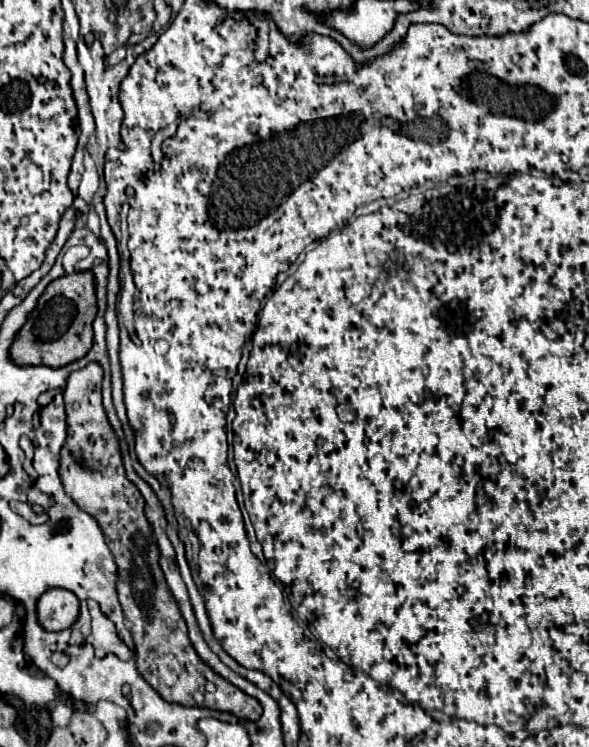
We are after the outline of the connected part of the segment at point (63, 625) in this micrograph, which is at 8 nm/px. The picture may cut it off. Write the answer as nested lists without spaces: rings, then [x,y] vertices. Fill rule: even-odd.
[[[49,589],[37,603],[37,615],[47,631],[69,629],[79,617],[79,599],[67,589]]]

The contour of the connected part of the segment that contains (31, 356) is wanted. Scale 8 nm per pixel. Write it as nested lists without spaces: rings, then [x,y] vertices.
[[[71,273],[51,281],[45,293],[39,297],[35,311],[27,317],[27,323],[17,333],[11,345],[11,359],[17,365],[45,365],[57,369],[85,357],[93,345],[91,323],[95,319],[95,313],[97,299],[95,279],[91,273]]]

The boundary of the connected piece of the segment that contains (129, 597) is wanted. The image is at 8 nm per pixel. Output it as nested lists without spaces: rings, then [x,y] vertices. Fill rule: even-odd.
[[[89,363],[85,369],[71,373],[67,379],[65,411],[69,437],[61,451],[59,475],[65,493],[77,503],[77,507],[95,517],[115,557],[117,593],[123,613],[131,625],[137,669],[165,701],[195,707],[197,701],[193,699],[193,695],[201,691],[203,707],[229,711],[239,719],[257,721],[263,713],[261,703],[219,677],[207,663],[201,661],[189,641],[185,619],[159,567],[159,549],[151,525],[147,523],[143,513],[143,497],[137,487],[125,477],[117,437],[101,405],[101,379],[103,369],[97,363]],[[207,681],[215,683],[215,693],[205,691]]]

